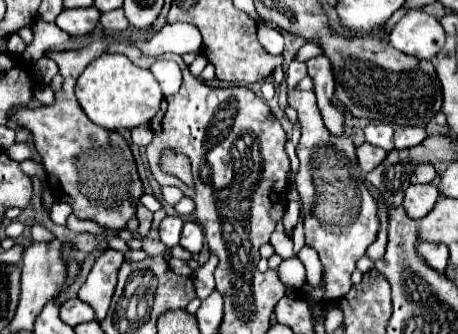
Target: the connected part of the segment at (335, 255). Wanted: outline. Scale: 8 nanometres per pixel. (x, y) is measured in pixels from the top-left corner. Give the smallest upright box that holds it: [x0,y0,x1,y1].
[285,59,379,303]

